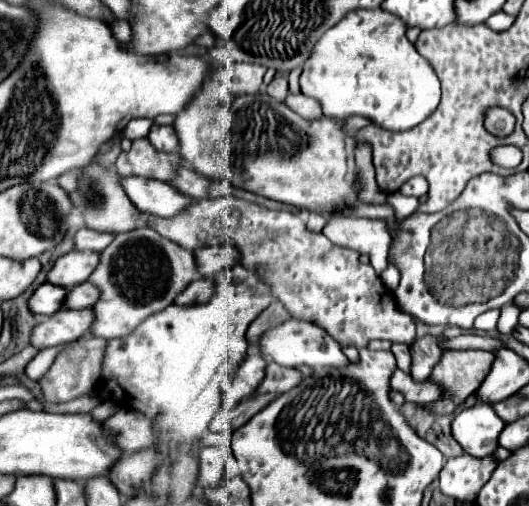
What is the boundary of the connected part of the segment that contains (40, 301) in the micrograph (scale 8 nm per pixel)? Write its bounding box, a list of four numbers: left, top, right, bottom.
[29,283,67,315]

